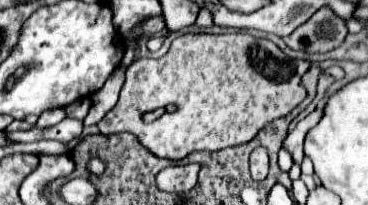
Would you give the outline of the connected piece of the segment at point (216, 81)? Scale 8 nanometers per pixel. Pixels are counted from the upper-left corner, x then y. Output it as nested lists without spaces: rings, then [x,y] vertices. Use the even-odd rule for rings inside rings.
[[[188,32],[188,34],[180,36],[180,38],[176,38],[176,40],[172,42],[170,50],[168,50],[162,58],[156,58],[156,60],[152,60],[152,58],[138,58],[138,60],[134,60],[134,62],[128,66],[128,70],[126,70],[126,82],[124,82],[124,86],[122,86],[122,90],[120,90],[120,98],[118,98],[116,106],[98,122],[98,128],[100,128],[102,134],[130,132],[130,134],[134,134],[134,136],[138,138],[138,142],[140,142],[146,150],[154,152],[154,156],[158,156],[158,158],[168,158],[168,160],[182,160],[182,158],[186,158],[190,152],[196,152],[196,150],[216,152],[216,150],[230,148],[230,146],[236,146],[236,144],[246,144],[246,142],[250,142],[268,122],[272,122],[274,118],[286,116],[292,108],[296,108],[296,106],[306,98],[306,88],[302,86],[302,76],[306,74],[308,68],[310,68],[310,60],[292,60],[292,58],[288,58],[274,42],[270,42],[270,40],[266,40],[266,38],[254,38],[254,36],[242,34],[242,32],[238,32],[238,34],[218,34],[218,36],[216,36],[216,34],[190,34],[190,32]],[[168,104],[174,104],[174,106],[176,106],[176,112],[164,112],[160,118],[156,118],[156,120],[150,122],[150,124],[146,124],[146,122],[142,120],[142,116],[144,116],[146,112],[152,112],[152,110],[158,110],[158,108],[166,108]]]

